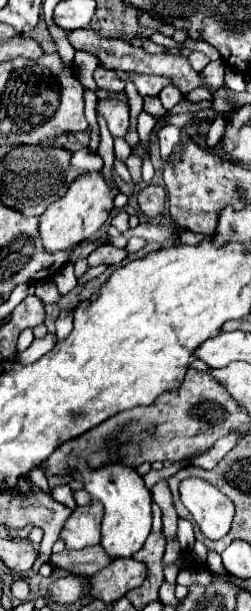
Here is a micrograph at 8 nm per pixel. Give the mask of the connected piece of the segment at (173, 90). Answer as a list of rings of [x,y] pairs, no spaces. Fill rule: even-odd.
[[[168,85],[163,88],[158,94],[158,98],[160,98],[167,112],[171,111],[171,109],[182,100],[180,91],[173,85]]]

